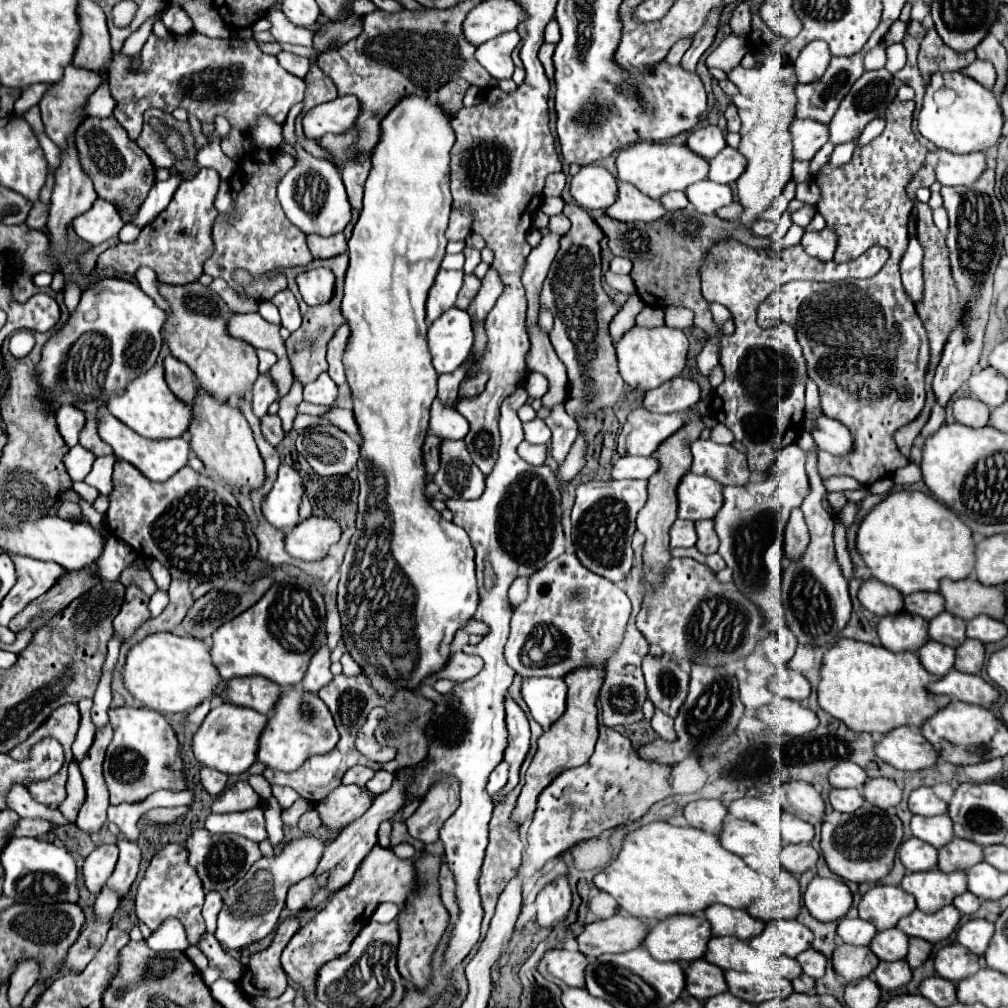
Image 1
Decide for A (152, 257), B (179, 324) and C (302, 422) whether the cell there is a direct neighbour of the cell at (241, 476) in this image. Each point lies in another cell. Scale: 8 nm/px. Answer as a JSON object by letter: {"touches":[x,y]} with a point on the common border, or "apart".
{"A":"apart","B":{"touches":[215,397]},"C":"apart"}

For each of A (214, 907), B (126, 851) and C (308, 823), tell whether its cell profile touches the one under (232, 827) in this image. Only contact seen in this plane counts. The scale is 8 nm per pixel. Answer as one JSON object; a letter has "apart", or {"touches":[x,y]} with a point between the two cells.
{"A":"apart","B":"apart","C":"apart"}

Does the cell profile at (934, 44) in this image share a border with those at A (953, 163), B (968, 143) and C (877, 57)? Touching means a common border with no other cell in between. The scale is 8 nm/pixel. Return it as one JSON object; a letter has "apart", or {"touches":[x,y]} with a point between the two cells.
{"A":"apart","B":{"touches":[945,72]},"C":"apart"}

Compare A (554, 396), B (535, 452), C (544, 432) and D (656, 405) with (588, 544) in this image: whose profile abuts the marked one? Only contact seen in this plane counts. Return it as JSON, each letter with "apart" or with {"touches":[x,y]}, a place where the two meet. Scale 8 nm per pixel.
{"A":"apart","B":"apart","C":"apart","D":"apart"}

